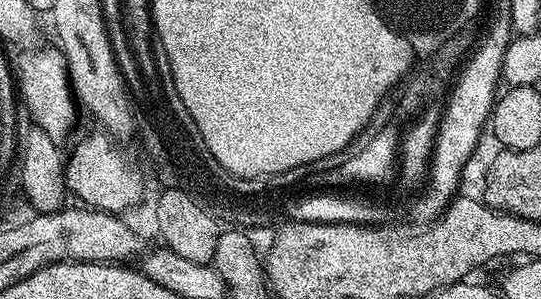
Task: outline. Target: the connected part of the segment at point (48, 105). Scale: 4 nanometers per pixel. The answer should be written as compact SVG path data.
M31 48L16 63L16 85L20 90L20 101L30 112L30 117L37 128L42 129L51 139L59 143L74 129L74 120L78 117L79 106L76 104L74 90L70 87L70 73L61 49Z

